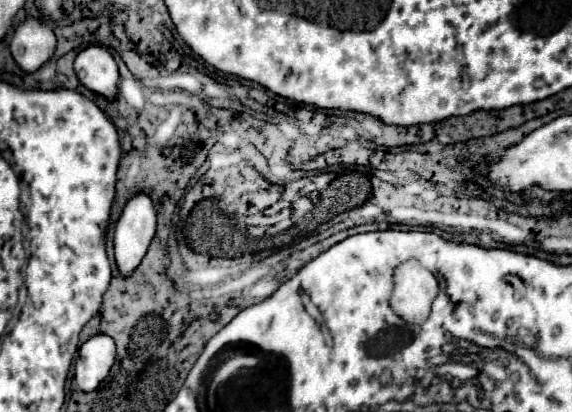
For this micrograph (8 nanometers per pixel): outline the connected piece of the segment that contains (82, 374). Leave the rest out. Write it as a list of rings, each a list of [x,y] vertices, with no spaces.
[[[105,334],[91,336],[79,348],[79,356],[75,360],[75,382],[79,390],[93,392],[107,378],[115,362],[115,342]]]

